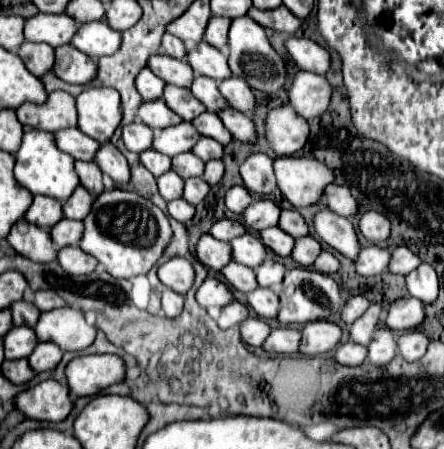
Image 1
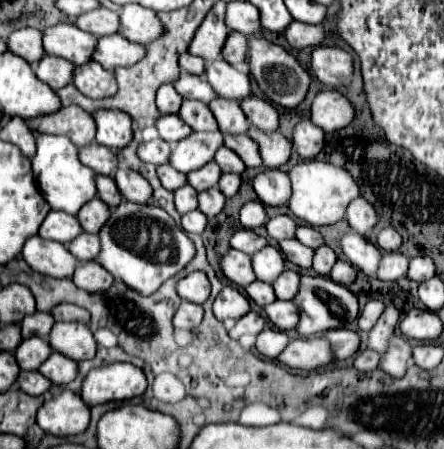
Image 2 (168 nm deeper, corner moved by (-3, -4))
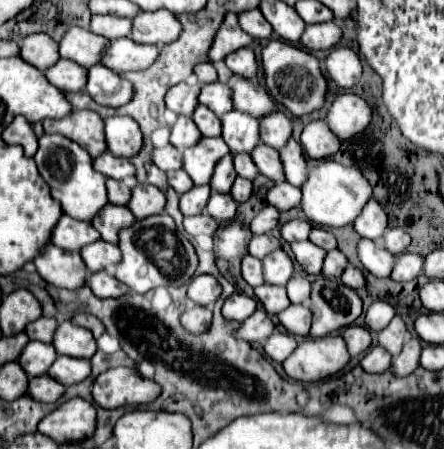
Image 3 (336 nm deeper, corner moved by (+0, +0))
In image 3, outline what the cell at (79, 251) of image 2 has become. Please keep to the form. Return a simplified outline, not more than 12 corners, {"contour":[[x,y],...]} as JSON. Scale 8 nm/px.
{"contour":[[96,241],[80,251],[90,273],[120,263],[120,249]]}

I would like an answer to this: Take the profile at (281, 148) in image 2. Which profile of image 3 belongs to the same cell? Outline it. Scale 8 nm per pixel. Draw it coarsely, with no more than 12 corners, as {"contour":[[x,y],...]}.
{"contour":[[290,139],[280,151],[288,183],[308,177],[300,143]]}

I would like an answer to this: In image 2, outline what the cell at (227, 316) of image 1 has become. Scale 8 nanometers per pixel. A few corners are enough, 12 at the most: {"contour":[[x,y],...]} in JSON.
{"contour":[[249,311],[229,329],[245,349],[254,349],[257,333],[265,329],[265,319]]}

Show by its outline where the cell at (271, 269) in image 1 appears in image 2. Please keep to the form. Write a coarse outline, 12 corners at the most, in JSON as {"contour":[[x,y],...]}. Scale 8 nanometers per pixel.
{"contour":[[285,269],[271,285],[289,301],[299,289],[299,273]]}

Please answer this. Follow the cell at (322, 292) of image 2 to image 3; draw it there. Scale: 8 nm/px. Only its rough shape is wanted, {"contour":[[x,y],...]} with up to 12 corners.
{"contour":[[340,279],[312,285],[312,337],[352,325],[362,301]]}

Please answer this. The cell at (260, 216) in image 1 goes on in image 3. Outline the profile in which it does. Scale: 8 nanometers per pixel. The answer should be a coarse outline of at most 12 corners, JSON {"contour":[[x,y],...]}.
{"contour":[[290,221],[280,227],[288,243],[308,239],[310,221]]}

